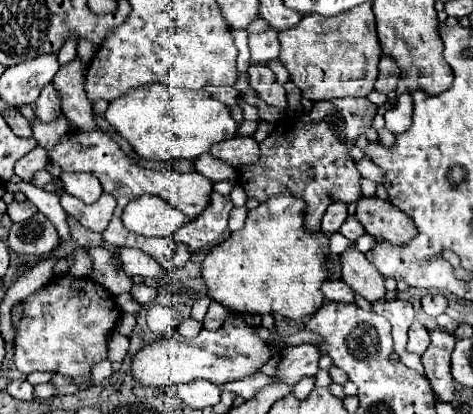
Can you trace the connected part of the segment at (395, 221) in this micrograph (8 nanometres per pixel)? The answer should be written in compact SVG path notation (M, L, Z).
M361 196L357 200L355 216L365 226L365 232L381 236L391 244L407 244L417 234L413 220L397 206L379 196Z

